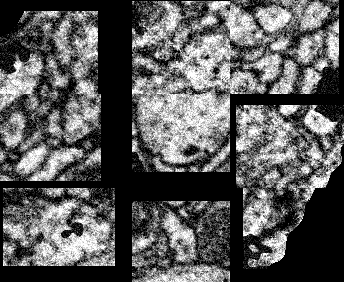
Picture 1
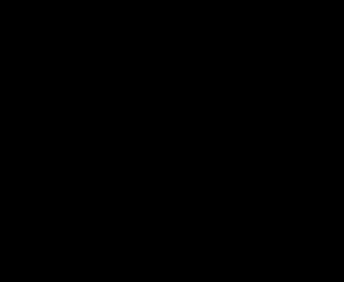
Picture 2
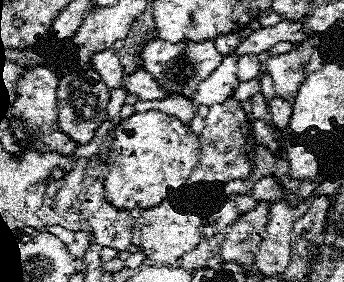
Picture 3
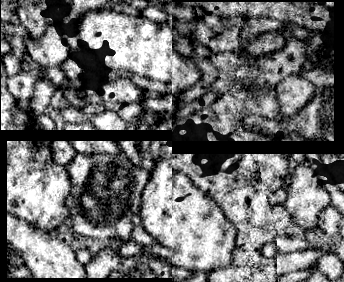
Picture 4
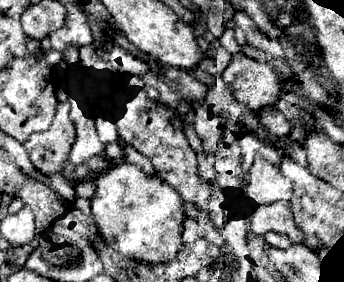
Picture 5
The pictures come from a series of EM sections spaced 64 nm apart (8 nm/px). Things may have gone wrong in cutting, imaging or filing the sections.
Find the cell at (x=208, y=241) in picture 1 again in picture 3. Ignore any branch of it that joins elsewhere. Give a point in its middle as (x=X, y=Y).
(x=82, y=96)

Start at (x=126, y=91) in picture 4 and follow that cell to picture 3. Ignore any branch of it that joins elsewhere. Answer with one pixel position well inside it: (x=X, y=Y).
(x=287, y=71)

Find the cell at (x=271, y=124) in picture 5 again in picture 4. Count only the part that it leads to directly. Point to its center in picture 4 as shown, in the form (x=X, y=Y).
(x=294, y=93)

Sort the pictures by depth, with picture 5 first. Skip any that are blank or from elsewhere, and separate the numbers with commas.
5, 3, 1, 4

